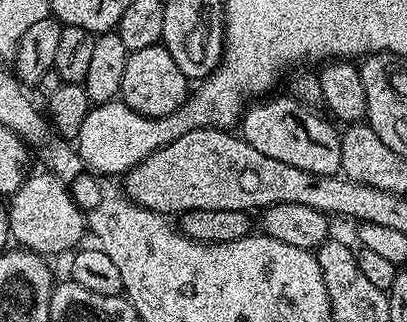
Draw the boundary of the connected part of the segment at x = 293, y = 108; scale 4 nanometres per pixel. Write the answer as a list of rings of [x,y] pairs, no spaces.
[[[267,96],[248,105],[241,119],[241,137],[257,152],[281,160],[292,168],[301,168],[317,176],[339,174],[341,171],[341,134],[336,123],[319,110],[311,110],[294,96]]]

